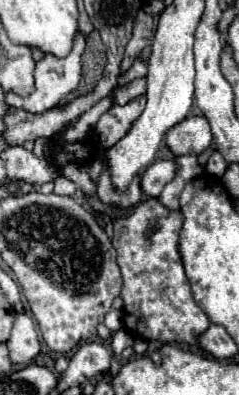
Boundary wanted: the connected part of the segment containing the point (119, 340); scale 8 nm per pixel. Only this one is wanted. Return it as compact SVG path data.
M119 330L119 332L115 332L115 336L113 336L113 340L111 340L111 350L113 350L113 354L115 356L121 356L121 352L127 348L127 346L131 346L133 344L133 338L127 334L127 330Z

